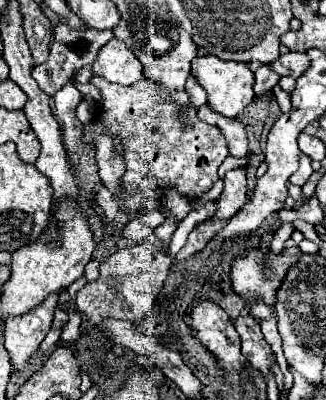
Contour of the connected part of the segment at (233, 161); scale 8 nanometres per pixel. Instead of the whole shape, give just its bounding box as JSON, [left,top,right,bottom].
[219,154,251,178]

